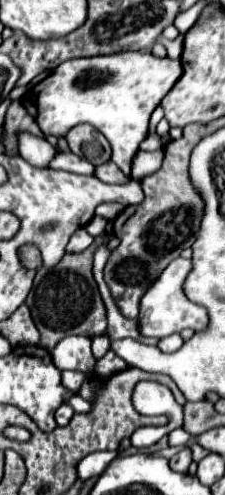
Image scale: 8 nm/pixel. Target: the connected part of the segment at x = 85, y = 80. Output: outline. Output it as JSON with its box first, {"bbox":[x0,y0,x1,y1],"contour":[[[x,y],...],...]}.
{"bbox":[27,52,181,176],"contour":[[[151,52],[71,58],[29,92],[35,94],[37,100],[27,106],[45,134],[65,136],[75,124],[93,124],[111,144],[111,162],[115,162],[125,176],[131,176],[133,156],[149,134],[149,118],[181,74],[181,60],[159,58]]]}

